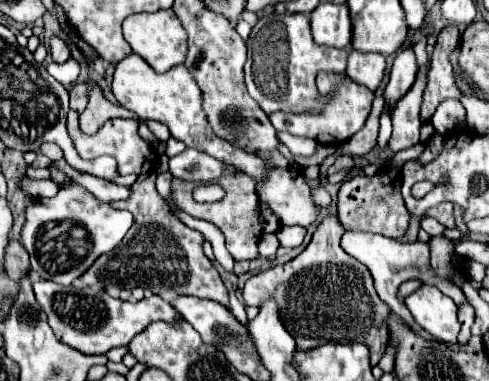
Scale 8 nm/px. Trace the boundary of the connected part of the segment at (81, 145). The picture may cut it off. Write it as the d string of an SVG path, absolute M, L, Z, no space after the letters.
M84 81L84 83L76 83L68 93L70 93L70 111L68 111L68 135L72 137L72 143L78 151L78 155L82 159L94 159L98 155L112 155L118 161L118 173L120 175L128 175L128 173L142 173L142 165L148 159L148 155L152 153L150 145L138 135L138 121L136 119L110 119L102 125L102 129L96 135L84 135L78 127L78 115L86 109L86 101L88 101L88 89L92 87L92 81Z

